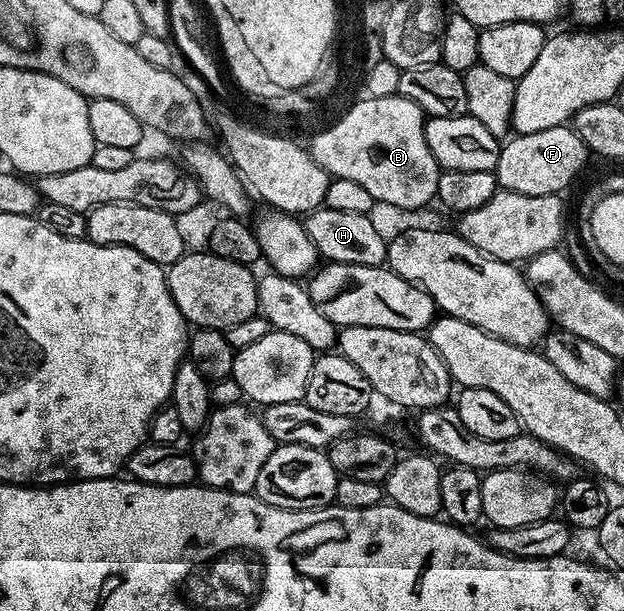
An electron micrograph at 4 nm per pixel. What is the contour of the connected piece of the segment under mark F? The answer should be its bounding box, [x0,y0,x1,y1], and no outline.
[493,124,589,195]

